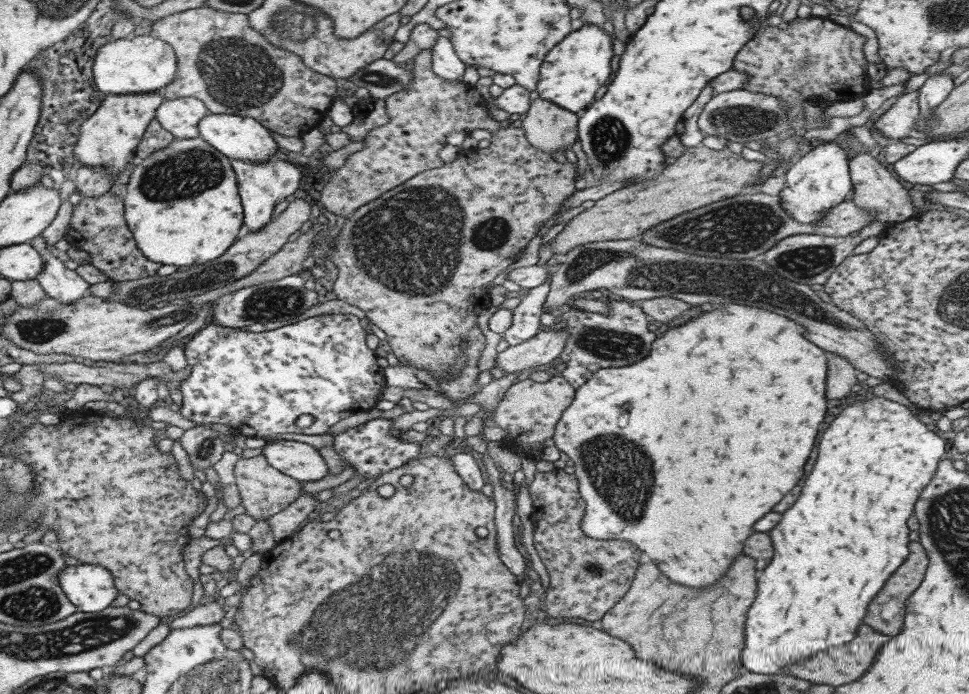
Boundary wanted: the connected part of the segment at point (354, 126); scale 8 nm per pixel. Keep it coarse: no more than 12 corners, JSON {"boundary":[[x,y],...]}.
{"boundary":[[383,99],[351,104],[353,120],[341,131],[351,142],[363,141],[387,124]]}

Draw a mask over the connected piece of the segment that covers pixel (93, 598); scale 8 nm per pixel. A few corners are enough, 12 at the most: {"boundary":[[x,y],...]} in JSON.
{"boundary":[[95,564],[57,579],[76,612],[103,611],[118,594]]}

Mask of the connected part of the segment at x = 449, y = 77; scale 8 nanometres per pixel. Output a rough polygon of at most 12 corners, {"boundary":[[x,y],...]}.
{"boundary":[[439,36],[431,49],[431,70],[447,82],[461,81],[466,64],[451,41]]}

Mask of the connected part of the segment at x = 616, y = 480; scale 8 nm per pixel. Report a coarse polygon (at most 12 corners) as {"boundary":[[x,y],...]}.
{"boundary":[[725,304],[555,423],[595,540],[723,578],[803,476],[825,352]]}

